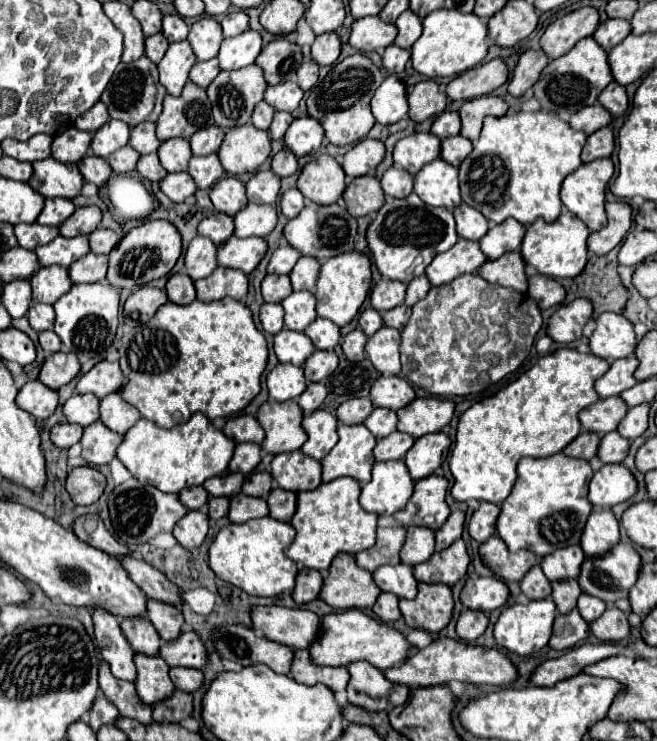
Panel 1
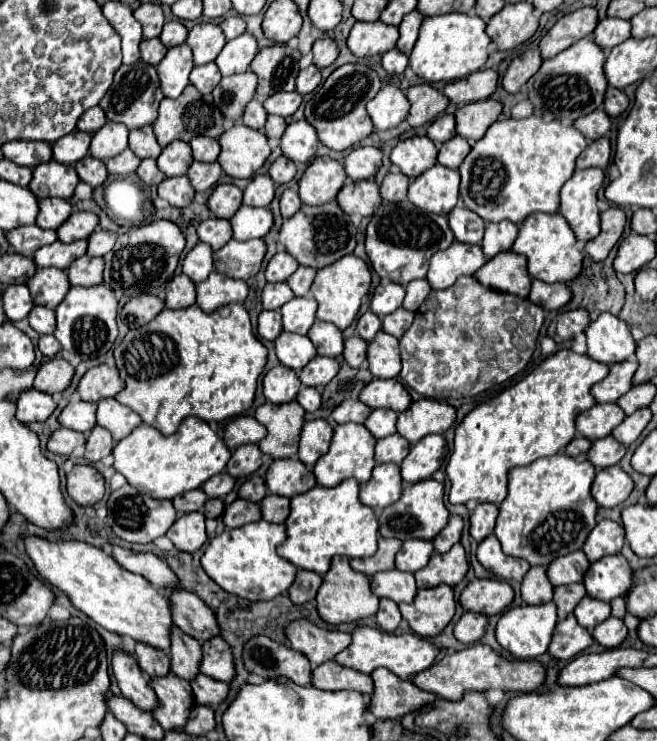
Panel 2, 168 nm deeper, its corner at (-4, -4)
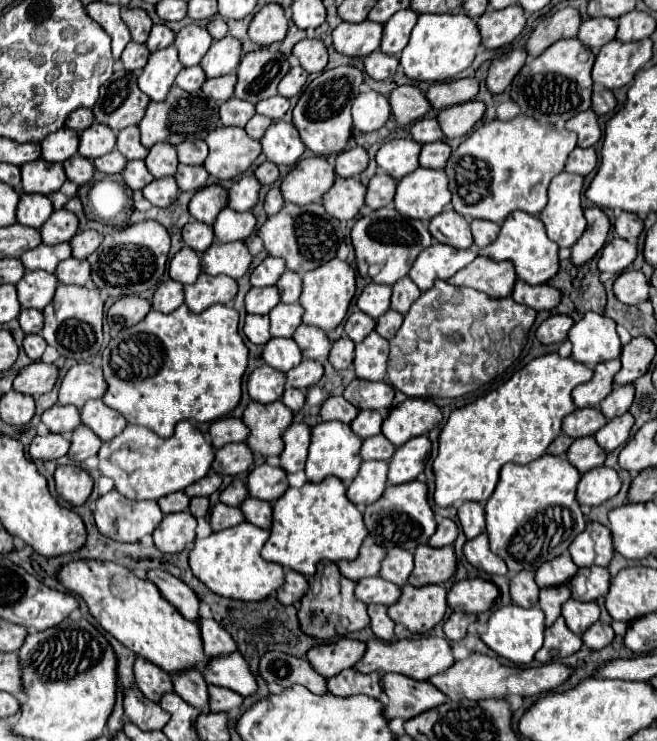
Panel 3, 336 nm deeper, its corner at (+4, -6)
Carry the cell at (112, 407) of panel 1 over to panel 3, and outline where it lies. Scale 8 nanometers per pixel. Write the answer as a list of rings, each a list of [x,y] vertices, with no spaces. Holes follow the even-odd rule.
[[[91,399],[83,405],[81,421],[93,433],[97,433],[101,437],[101,441],[109,441],[109,439],[117,437],[127,427],[125,417],[119,411],[103,405],[101,399]]]

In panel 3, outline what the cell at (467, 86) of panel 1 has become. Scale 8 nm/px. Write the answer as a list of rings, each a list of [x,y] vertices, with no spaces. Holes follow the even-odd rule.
[[[475,77],[453,79],[445,83],[433,83],[427,91],[427,99],[435,109],[445,109],[451,105],[467,103],[479,93],[479,81]]]

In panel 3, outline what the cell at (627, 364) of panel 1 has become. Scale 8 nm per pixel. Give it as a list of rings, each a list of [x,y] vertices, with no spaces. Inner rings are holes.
[[[605,361],[595,367],[595,375],[591,381],[573,389],[573,401],[577,407],[597,407],[611,391],[613,391],[613,377],[621,369],[621,361]]]

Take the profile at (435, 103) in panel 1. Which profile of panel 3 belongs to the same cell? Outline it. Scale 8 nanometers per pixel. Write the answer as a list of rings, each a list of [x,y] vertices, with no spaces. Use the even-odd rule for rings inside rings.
[[[413,85],[395,87],[389,95],[389,103],[393,109],[391,119],[397,125],[413,125],[417,119],[421,119],[431,109],[425,95]]]

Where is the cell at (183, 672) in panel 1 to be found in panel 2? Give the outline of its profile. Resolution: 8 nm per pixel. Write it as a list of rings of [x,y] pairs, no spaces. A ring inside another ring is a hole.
[[[197,675],[195,683],[191,681],[193,693],[195,693],[195,701],[197,705],[209,705],[209,707],[217,707],[219,703],[223,703],[229,695],[229,683],[223,681],[215,681],[207,675]]]

